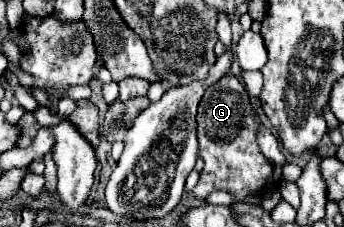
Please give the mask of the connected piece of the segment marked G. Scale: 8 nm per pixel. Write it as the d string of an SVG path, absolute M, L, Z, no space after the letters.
M224 76L204 92L196 122L200 142L198 154L204 160L200 180L192 190L196 198L206 198L214 190L226 190L242 202L248 194L262 194L276 186L272 182L272 164L258 150L256 118L252 116L248 96L244 96L244 86L236 76Z

